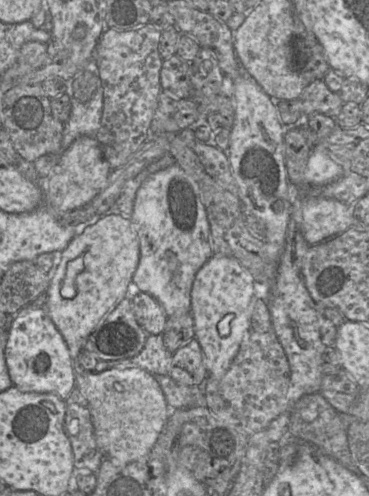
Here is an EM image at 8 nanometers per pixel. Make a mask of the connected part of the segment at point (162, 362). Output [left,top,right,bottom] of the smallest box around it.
[93,334,172,375]

